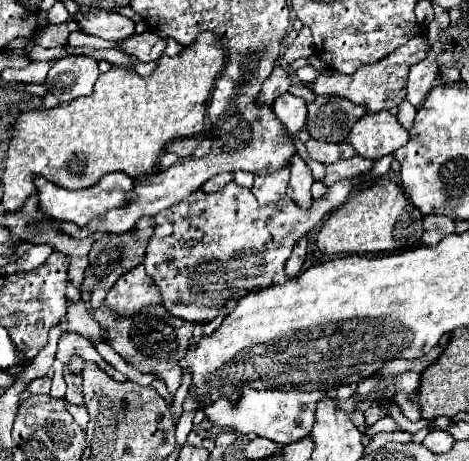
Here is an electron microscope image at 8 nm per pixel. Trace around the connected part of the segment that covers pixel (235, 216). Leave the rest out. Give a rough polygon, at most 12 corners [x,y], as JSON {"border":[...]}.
{"border":[[361,178],[309,208],[197,190],[157,214],[143,266],[163,306],[209,322],[271,286],[295,242]]}

